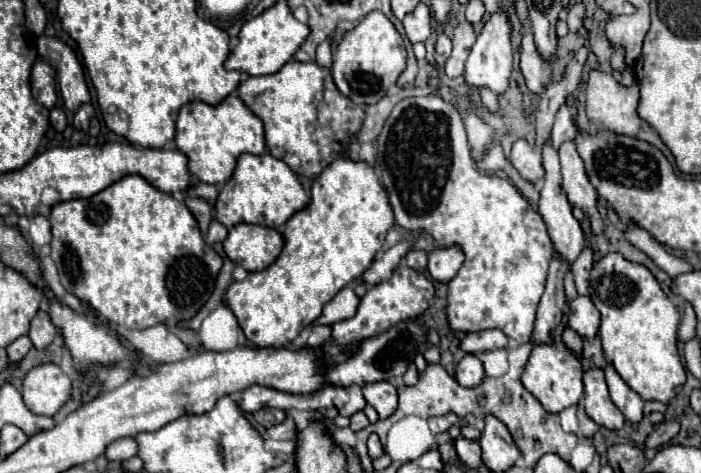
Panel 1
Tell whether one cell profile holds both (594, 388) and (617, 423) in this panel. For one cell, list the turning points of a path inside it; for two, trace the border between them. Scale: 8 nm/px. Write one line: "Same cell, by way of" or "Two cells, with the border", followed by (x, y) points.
Same cell, by way of (602, 406)

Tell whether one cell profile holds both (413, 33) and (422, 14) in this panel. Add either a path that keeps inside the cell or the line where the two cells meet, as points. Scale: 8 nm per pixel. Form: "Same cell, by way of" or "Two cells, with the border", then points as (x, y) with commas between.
Same cell, by way of (417, 22)

